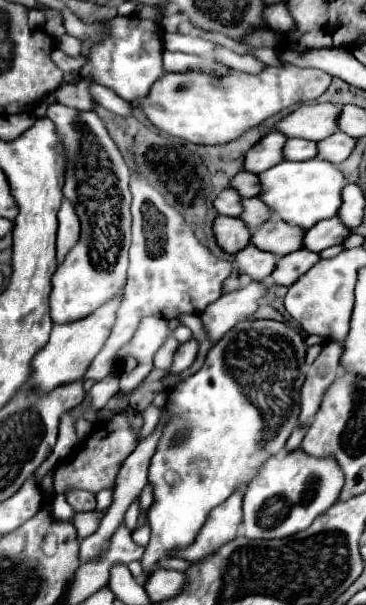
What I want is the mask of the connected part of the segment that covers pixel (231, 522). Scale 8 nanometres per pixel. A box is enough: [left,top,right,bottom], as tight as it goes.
[180,492,242,562]

